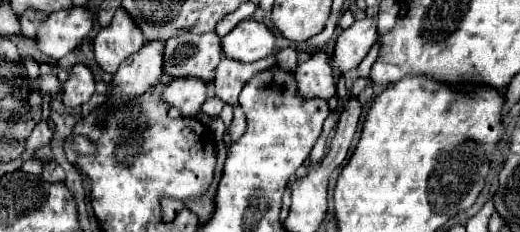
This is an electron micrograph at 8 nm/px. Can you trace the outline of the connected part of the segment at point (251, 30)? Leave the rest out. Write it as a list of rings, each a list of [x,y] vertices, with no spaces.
[[[254,19],[240,21],[226,37],[222,37],[222,53],[244,63],[272,55],[274,47],[276,35],[266,29],[264,23],[258,23]]]

